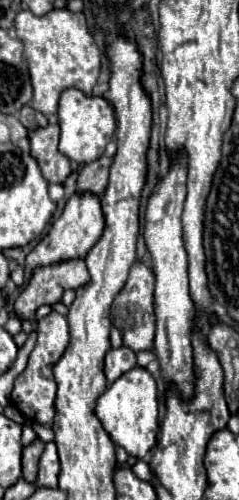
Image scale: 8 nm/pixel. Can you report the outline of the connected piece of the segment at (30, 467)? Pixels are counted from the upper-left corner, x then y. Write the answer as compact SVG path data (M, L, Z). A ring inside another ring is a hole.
M35 439L31 445L23 449L23 479L29 483L35 483L37 479L37 465L43 449L45 449L45 443L41 439Z

